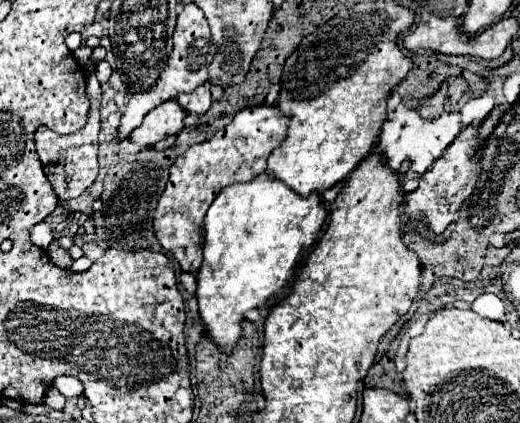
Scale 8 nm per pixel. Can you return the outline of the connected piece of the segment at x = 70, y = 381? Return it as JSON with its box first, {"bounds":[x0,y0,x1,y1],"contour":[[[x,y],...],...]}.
{"bounds":[53,375,83,397],"contour":[[[59,375],[53,379],[53,387],[59,389],[65,397],[79,397],[83,393],[83,383],[75,375]]]}

